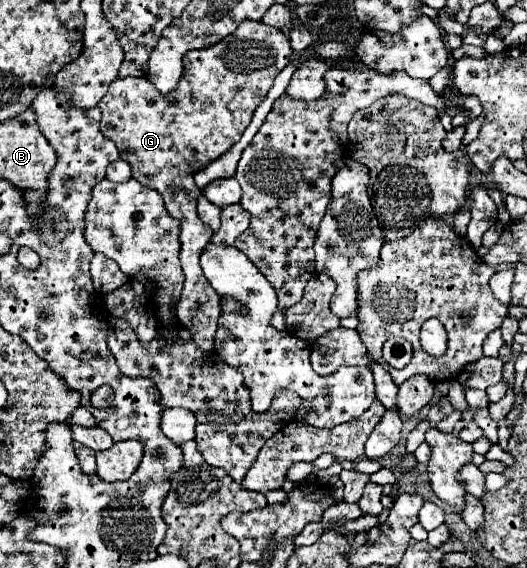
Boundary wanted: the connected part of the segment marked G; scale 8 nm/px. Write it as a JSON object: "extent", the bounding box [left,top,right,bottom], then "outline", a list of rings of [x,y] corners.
{"extent":[99,21,293,351],"outline":[[[243,21],[233,35],[225,37],[217,45],[185,53],[183,77],[177,89],[171,91],[169,95],[161,95],[145,77],[125,77],[125,79],[119,77],[109,85],[109,91],[99,103],[99,109],[103,113],[101,117],[103,135],[117,145],[121,159],[131,165],[133,177],[141,181],[145,187],[157,189],[163,195],[169,215],[181,221],[181,267],[185,273],[185,285],[181,299],[177,303],[177,317],[181,325],[193,335],[201,351],[213,351],[217,319],[221,315],[221,297],[213,291],[213,287],[209,285],[199,267],[201,251],[205,251],[205,247],[211,243],[213,231],[197,217],[195,205],[197,197],[201,195],[201,189],[197,189],[193,175],[205,169],[211,161],[219,159],[241,139],[245,127],[251,123],[257,105],[265,99],[267,91],[273,85],[275,75],[291,61],[291,55],[293,49],[283,31],[265,27],[261,21]]]}

